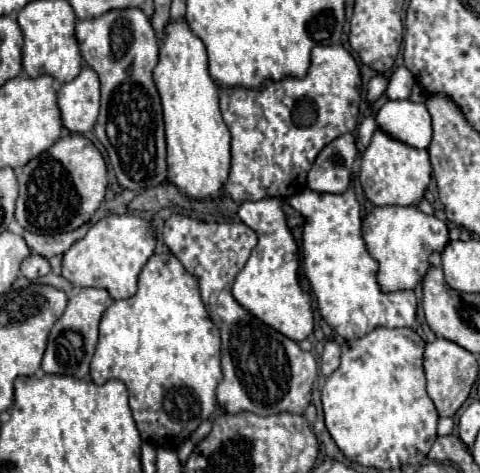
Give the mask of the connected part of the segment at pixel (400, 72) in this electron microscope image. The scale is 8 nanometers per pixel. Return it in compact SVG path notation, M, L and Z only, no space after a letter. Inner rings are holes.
M397 67L391 75L385 93L389 99L409 99L413 85L415 85L415 77L411 75L411 71L407 71L407 67Z

